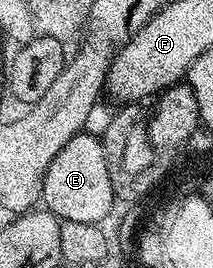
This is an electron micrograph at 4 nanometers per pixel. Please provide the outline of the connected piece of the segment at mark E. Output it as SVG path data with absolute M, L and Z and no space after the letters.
M82 132L67 140L67 144L59 148L59 156L51 160L51 168L47 168L47 176L43 180L41 202L44 209L50 210L62 222L101 224L114 213L113 195L115 189L107 170L102 139Z

